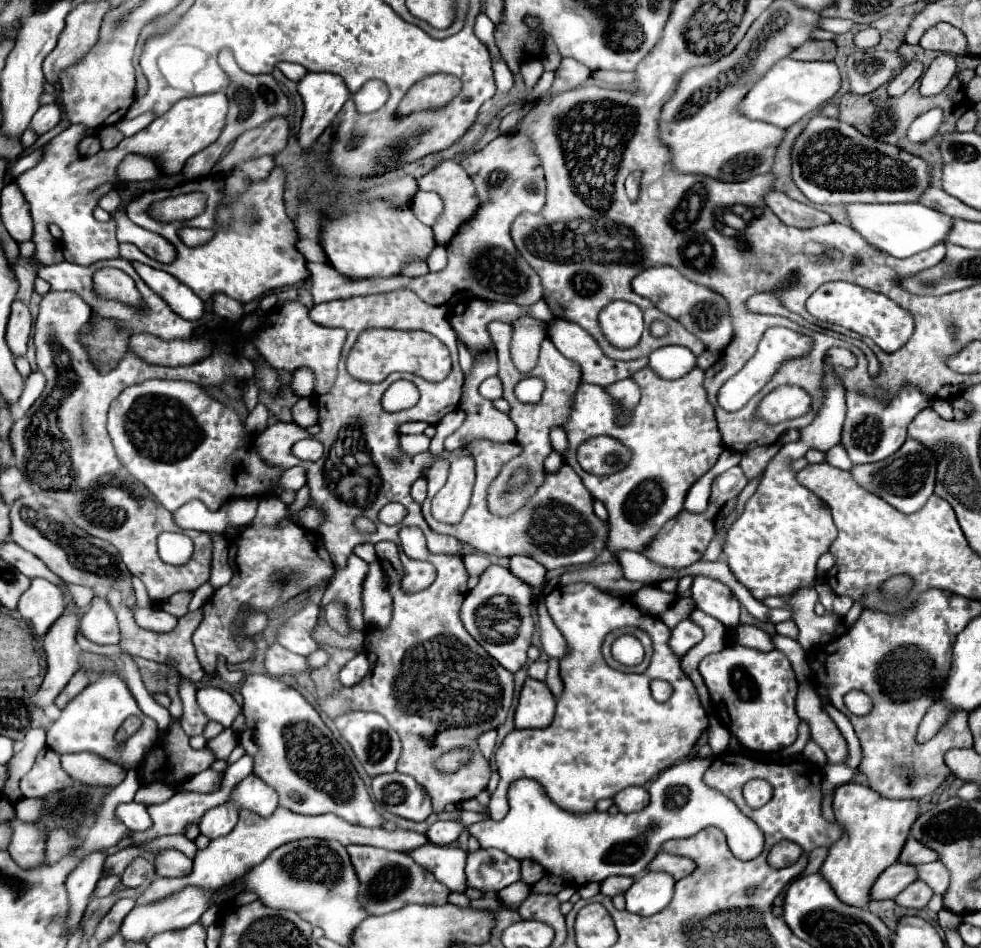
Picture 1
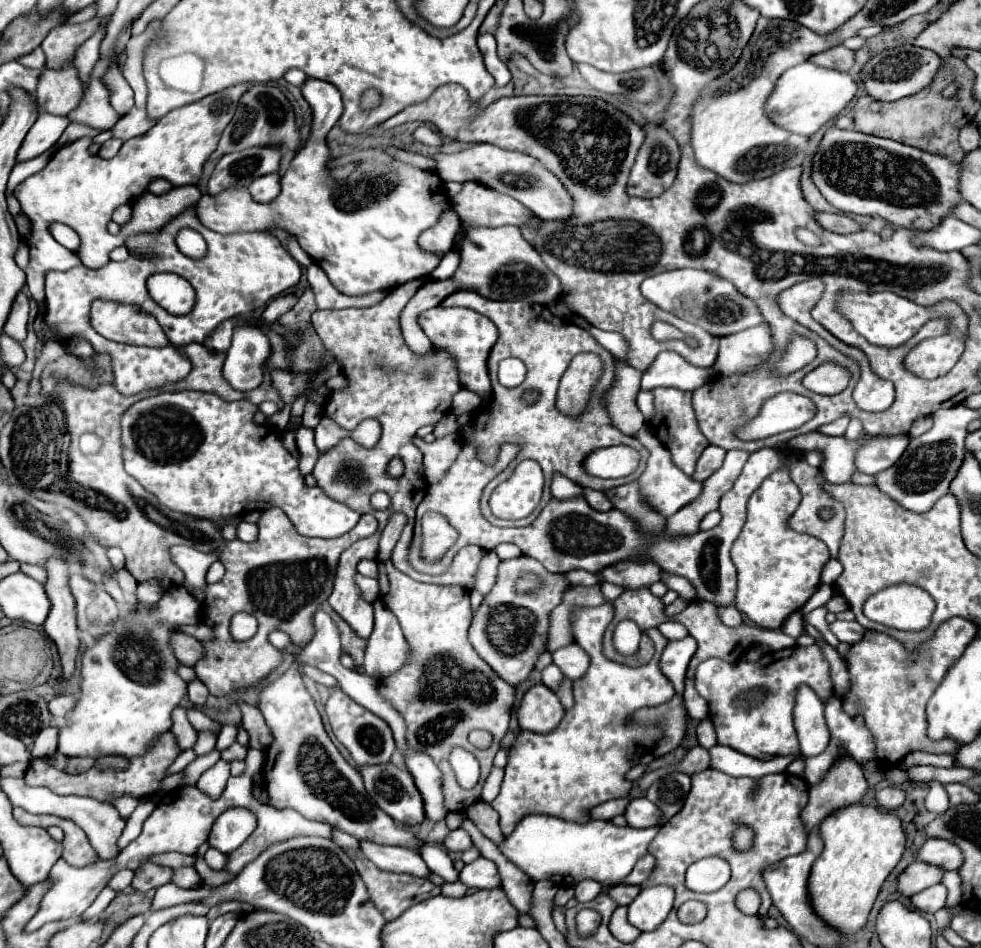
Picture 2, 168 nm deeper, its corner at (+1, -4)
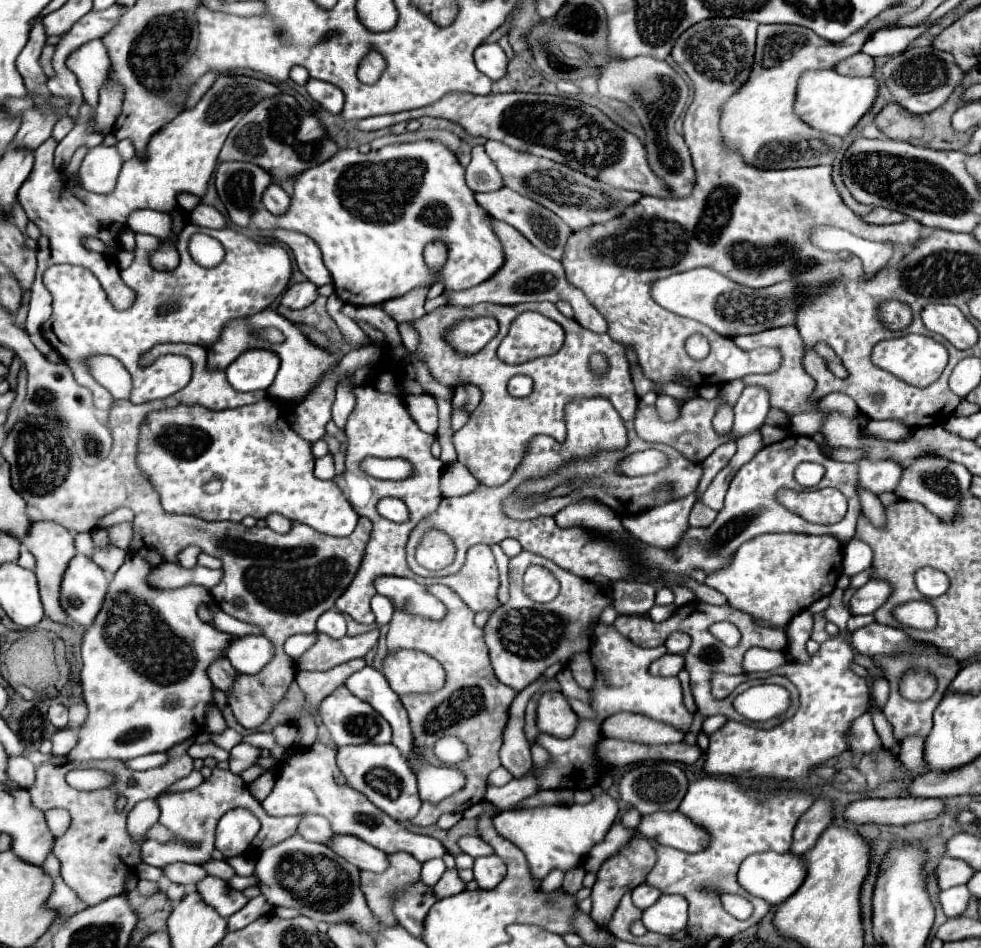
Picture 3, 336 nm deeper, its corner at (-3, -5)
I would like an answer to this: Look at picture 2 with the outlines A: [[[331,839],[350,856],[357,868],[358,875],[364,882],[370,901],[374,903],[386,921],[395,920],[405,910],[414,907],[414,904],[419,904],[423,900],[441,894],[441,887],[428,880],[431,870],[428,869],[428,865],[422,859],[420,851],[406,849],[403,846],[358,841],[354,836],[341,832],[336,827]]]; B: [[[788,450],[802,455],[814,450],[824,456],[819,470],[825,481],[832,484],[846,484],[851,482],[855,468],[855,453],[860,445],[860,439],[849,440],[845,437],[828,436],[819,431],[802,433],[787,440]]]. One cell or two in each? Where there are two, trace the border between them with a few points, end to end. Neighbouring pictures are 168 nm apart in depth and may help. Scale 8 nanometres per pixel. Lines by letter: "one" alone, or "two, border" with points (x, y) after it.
A: two, border (359, 841), (358, 845), (364, 855), (379, 868), (427, 878)
B: one

